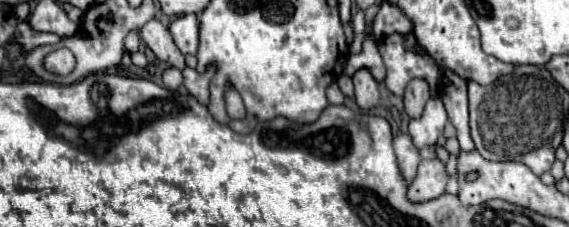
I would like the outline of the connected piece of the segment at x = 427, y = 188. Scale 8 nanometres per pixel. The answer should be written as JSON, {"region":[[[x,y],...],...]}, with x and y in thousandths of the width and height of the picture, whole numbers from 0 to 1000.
{"region":[[[768,692],[740,709],[736,744],[733,744],[733,780],[719,815],[715,868],[729,894],[757,885],[757,877],[772,868],[775,850],[782,850],[786,789],[789,789],[789,771],[786,771],[782,718],[775,718]]]}

